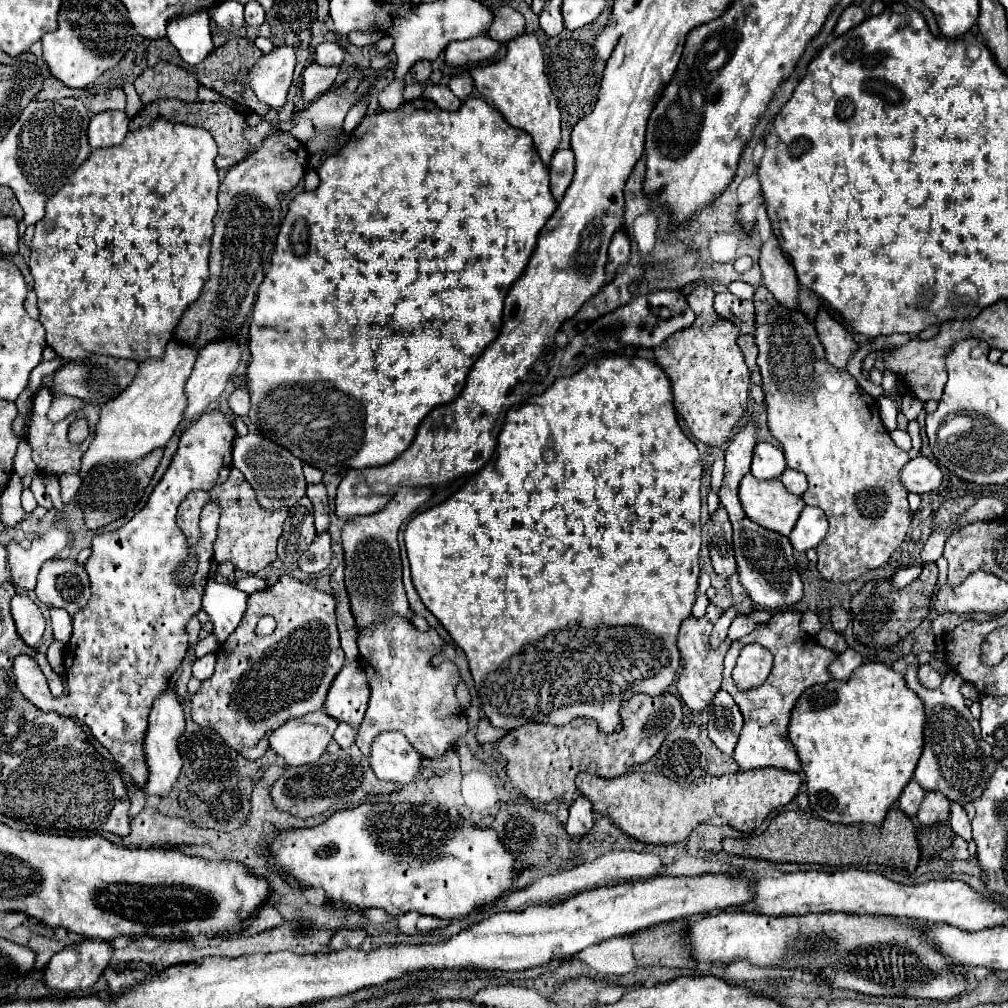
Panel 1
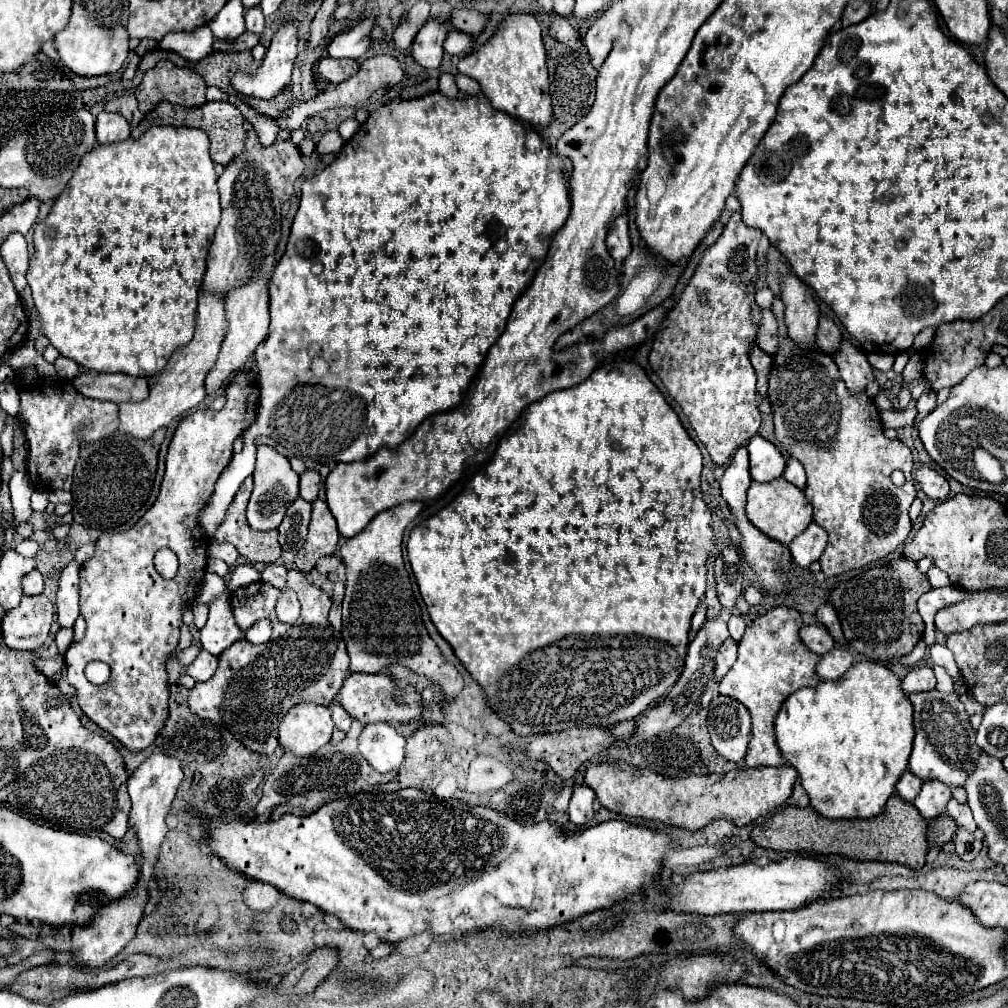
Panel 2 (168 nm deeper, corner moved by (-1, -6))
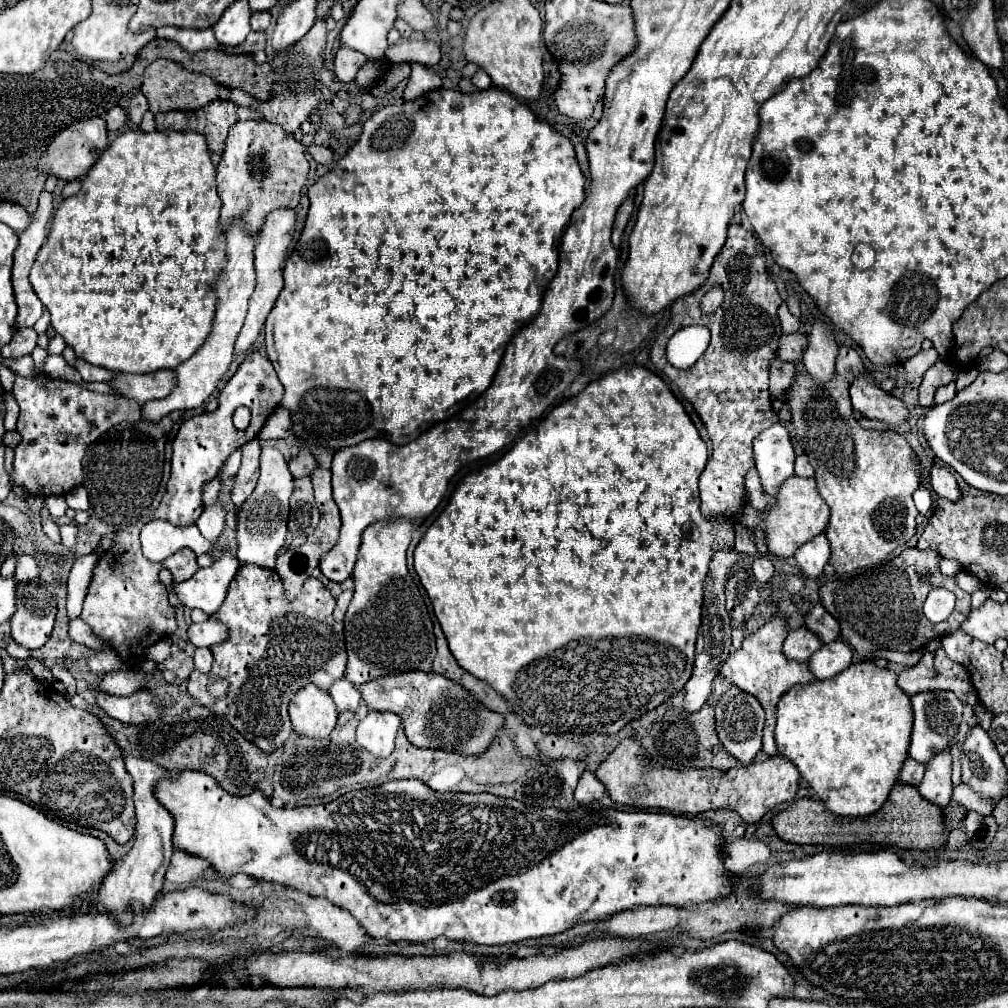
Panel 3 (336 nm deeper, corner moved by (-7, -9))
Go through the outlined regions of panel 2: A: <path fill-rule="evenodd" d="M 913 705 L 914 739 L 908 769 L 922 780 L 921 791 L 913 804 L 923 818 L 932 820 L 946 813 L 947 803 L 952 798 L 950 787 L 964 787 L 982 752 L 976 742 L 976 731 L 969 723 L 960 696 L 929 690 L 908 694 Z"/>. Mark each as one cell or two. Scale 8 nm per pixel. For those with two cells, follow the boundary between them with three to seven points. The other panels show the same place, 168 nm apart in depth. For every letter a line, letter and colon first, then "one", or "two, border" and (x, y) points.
A: two, border (922, 781), (938, 779), (950, 786)

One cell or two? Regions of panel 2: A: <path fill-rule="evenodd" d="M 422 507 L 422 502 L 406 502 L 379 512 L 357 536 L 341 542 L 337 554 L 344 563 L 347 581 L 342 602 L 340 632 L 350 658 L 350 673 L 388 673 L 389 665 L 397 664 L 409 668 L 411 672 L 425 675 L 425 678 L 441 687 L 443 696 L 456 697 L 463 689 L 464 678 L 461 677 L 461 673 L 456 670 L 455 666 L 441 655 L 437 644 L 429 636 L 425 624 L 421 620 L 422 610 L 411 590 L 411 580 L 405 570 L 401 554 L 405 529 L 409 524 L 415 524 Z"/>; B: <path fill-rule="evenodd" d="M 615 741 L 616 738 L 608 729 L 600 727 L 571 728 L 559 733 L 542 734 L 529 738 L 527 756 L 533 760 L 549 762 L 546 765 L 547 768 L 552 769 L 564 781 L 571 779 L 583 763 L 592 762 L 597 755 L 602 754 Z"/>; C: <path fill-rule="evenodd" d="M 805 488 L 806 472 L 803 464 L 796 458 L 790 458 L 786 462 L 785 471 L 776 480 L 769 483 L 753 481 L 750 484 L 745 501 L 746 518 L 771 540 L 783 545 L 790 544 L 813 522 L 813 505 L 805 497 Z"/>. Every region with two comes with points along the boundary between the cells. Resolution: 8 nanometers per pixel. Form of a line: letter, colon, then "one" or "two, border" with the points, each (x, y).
A: one
B: one
C: two, border (781, 475), (792, 482), (803, 491)

